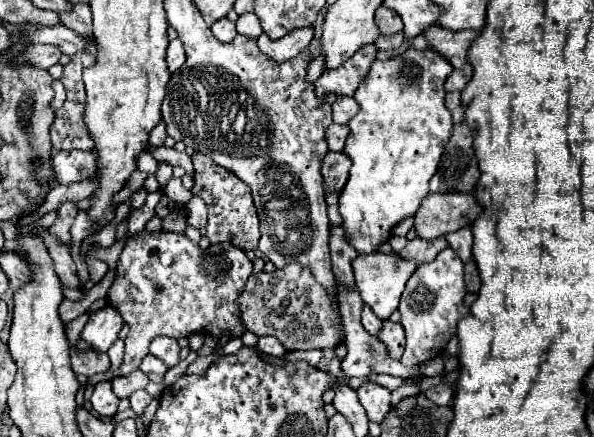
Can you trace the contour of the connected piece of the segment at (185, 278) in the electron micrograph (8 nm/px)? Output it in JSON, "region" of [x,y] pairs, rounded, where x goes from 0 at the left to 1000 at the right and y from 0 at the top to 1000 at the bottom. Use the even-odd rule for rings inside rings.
{"region":[[[279,526],[236,531],[219,545],[199,595],[195,641],[182,664],[182,691],[219,746],[199,860],[229,847],[249,810],[253,783],[269,764],[286,773],[320,769],[320,760],[354,769],[387,760],[391,769],[407,769],[414,751],[401,737],[397,682],[421,627],[424,600],[394,558],[357,558],[337,572],[310,535]]]}

